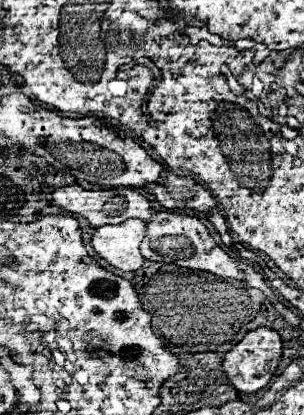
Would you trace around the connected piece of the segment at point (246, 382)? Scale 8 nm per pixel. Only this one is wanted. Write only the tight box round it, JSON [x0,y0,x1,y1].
[223,327,281,393]

